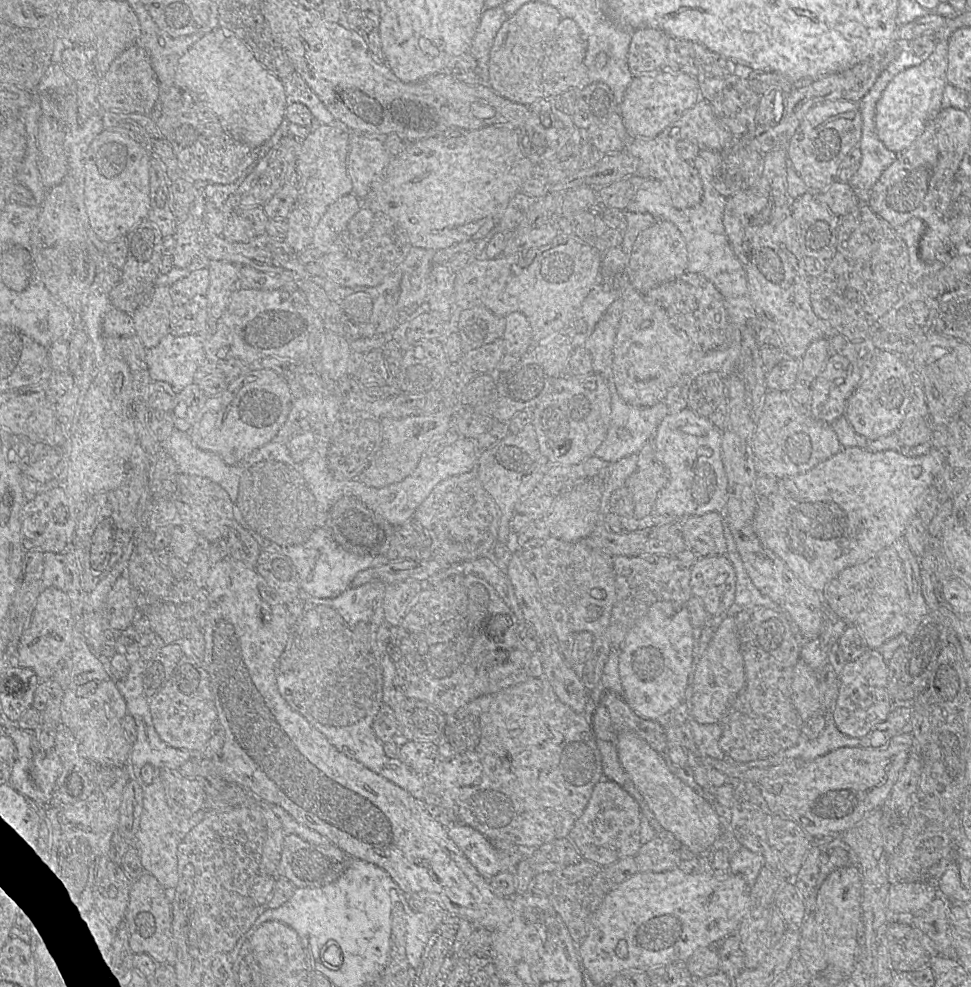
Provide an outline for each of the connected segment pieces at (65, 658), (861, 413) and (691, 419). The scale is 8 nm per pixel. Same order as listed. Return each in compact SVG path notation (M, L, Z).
M55 587L42 588L30 622L18 641L12 660L17 665L32 669L40 681L57 682L62 687L64 695L60 709L60 723L72 732L84 758L101 767L129 763L133 744L127 739L122 728L122 719L127 715L125 699L116 686L116 679L91 652L81 631L75 628L66 592Z
M875 348L873 369L868 378L860 381L846 402L844 417L856 433L867 440L876 440L896 434L900 428L912 397L912 381L906 366L889 351Z
M689 407L670 414L659 424L650 441L655 452L655 461L664 465L669 471L668 482L655 502L656 515L682 519L724 510L727 501L727 476L721 458L721 432L708 418L699 416Z

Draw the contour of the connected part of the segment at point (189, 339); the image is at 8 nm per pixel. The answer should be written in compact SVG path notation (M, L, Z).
M193 332L177 336L167 334L159 344L146 349L146 362L153 381L168 383L178 393L195 381L195 373L208 363L203 335Z

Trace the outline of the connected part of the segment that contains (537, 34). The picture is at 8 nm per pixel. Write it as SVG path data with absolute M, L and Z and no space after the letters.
M537 1L525 3L509 16L497 32L491 48L487 84L502 97L524 105L544 97L543 48L562 19L553 6Z

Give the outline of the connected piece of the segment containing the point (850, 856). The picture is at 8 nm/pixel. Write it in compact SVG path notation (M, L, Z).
M834 836L826 841L815 842L821 849L821 867L819 884L835 869L848 866L858 868L859 860L854 851L843 842L840 836Z

